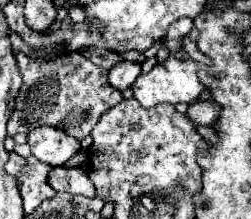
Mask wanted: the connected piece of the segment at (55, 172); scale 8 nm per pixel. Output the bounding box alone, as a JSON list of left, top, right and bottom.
[49,166,95,198]

